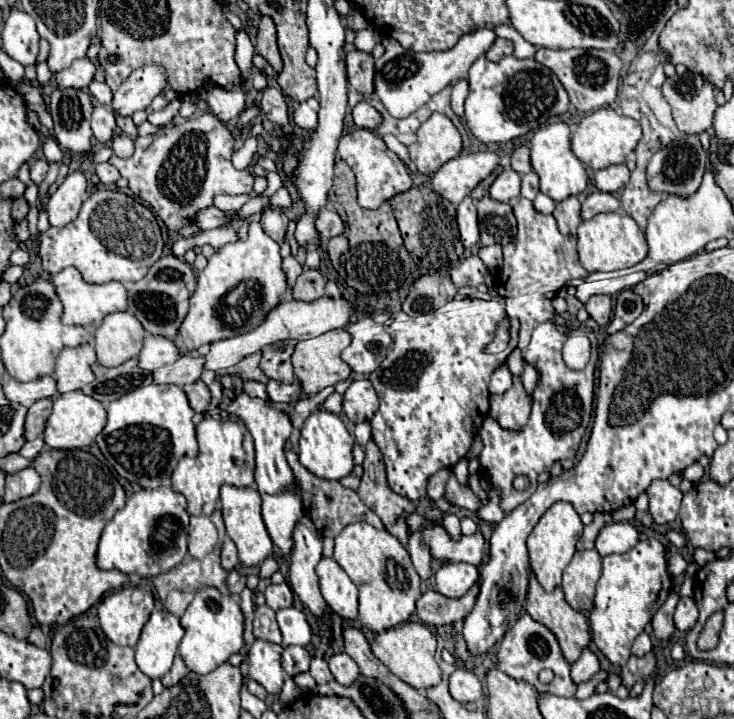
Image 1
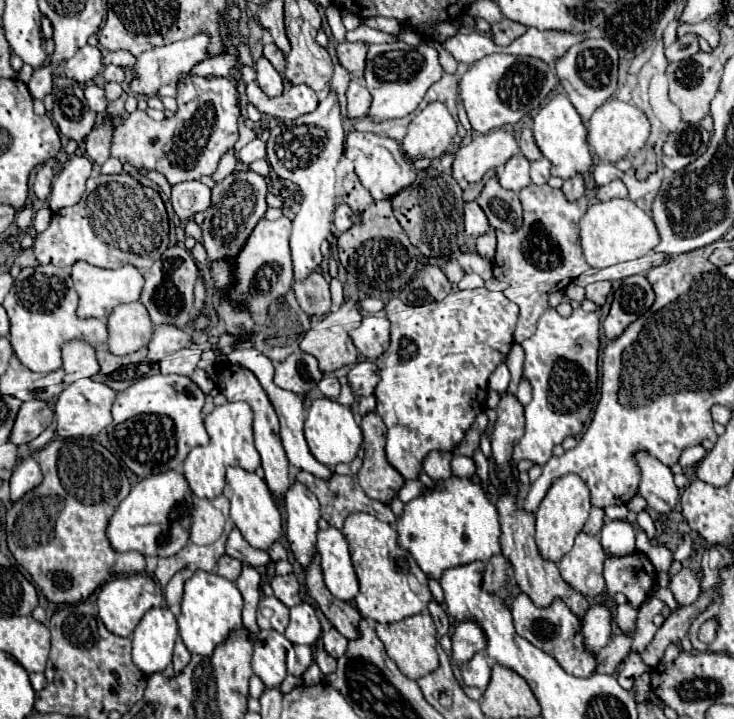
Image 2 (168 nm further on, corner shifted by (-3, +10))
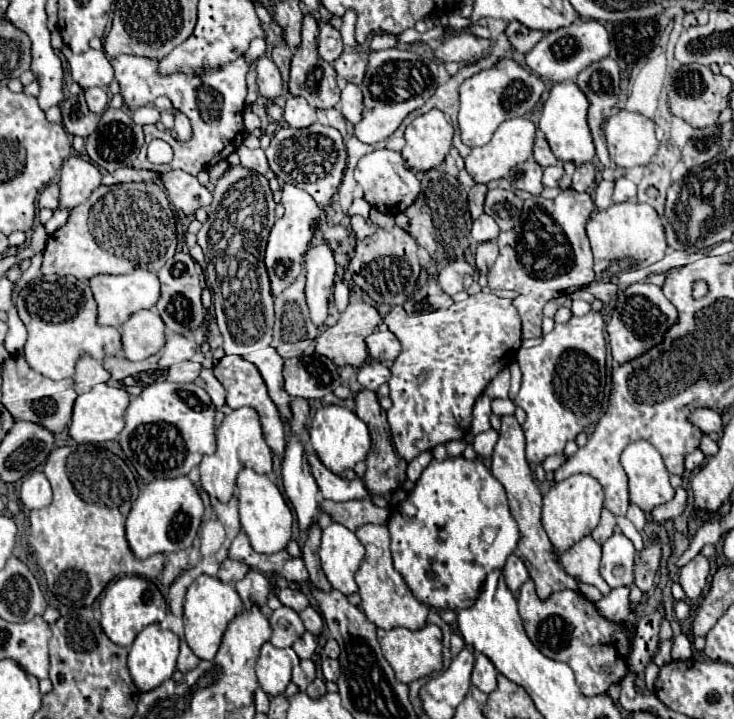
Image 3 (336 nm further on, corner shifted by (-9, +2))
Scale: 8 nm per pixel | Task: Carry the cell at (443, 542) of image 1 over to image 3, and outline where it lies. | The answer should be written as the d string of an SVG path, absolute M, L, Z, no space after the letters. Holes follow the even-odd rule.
M464 456L458 458L446 458L446 460L432 460L420 474L420 478L416 480L414 488L406 494L406 498L396 504L390 510L390 522L388 522L388 530L392 536L392 560L394 560L394 568L402 574L404 582L408 584L408 588L412 590L412 594L426 604L430 610L460 610L460 608L468 608L474 604L474 598L478 598L478 590L482 588L482 582L486 580L486 574L490 574L490 570L502 568L506 558L514 552L516 544L518 544L518 526L508 510L508 502L506 502L506 494L504 494L504 486L490 474L490 470L486 468L486 464L482 462L482 458L476 460L466 460Z

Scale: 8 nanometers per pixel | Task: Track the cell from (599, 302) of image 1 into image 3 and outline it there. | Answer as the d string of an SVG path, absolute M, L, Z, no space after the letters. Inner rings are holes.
M592 282L586 286L586 290L592 292L592 295L598 300L602 300L604 304L608 304L616 296L618 286L612 282Z

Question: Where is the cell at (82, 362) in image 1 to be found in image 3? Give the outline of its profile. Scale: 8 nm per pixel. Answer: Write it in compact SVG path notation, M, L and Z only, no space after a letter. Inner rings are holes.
M86 354L78 360L76 376L74 376L78 394L84 394L86 390L90 390L98 382L108 382L108 378L110 378L110 374L104 370L102 362L98 362Z

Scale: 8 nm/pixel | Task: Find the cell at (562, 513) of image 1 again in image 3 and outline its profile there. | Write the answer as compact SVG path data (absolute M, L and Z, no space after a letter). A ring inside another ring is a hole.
M574 474L562 482L552 484L552 488L544 496L542 504L542 526L550 538L550 542L558 548L558 552L568 550L582 536L588 536L598 524L600 510L604 504L604 492L596 478L588 474Z

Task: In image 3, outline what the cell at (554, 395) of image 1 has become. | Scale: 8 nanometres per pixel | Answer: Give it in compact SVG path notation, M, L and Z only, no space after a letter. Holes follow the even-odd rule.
M600 312L572 316L566 324L556 324L544 342L534 348L518 350L522 386L514 404L526 412L522 426L526 436L526 458L532 464L562 454L568 440L590 426L602 414L606 384L606 340Z

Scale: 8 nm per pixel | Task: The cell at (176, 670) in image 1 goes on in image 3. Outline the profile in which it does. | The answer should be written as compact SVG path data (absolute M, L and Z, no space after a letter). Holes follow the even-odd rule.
M182 640L182 642L180 642L180 654L178 654L176 668L178 668L182 674L186 674L186 672L194 670L194 668L198 666L198 662L200 662L200 658L198 658L198 656L190 650L190 646Z

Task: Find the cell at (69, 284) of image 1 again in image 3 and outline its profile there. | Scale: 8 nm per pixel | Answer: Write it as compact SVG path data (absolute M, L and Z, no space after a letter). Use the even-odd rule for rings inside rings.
M142 268L134 270L128 276L110 276L110 274L94 276L90 280L90 288L98 302L98 324L104 324L104 326L122 326L134 312L142 308L154 308L154 304L160 298L158 276Z

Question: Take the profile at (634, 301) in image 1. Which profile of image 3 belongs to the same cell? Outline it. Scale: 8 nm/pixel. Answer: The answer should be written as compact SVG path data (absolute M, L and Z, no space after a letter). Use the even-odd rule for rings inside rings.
M638 282L628 286L626 290L620 290L616 308L606 326L614 362L616 364L632 362L634 358L638 358L638 354L646 354L650 346L660 346L662 334L666 334L666 330L670 330L674 322L678 322L678 310L674 310L670 300L664 296L662 288L648 282Z

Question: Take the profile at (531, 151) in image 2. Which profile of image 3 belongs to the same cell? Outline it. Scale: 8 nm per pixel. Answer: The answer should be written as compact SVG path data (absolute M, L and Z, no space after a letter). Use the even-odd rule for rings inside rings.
M538 130L536 132L536 144L534 144L534 160L540 164L540 166L552 166L552 164L558 164L558 158L554 158L544 134Z

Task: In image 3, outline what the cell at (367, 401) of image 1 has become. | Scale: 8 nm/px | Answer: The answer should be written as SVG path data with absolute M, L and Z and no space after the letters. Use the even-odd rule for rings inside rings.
M370 360L370 362L366 362L360 370L358 370L358 382L360 382L360 386L364 386L364 388L368 388L368 390L378 390L378 386L382 386L382 384L386 384L388 380L390 380L390 368L388 366L384 366L382 362L378 362L378 360Z

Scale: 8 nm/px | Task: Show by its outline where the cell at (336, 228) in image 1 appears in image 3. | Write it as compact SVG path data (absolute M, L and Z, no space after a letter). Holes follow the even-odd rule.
M352 216L350 224L352 224L352 230L358 238L366 238L366 236L374 234L374 224L362 216Z

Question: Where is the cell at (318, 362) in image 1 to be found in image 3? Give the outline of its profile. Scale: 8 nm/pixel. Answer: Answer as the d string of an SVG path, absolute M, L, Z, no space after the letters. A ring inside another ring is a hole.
M350 302L348 308L342 312L340 320L336 326L332 328L326 328L314 342L316 342L316 352L318 354L324 354L326 358L330 358L336 366L354 366L354 368L360 368L366 358L368 358L368 350L366 350L366 336L372 334L378 324L380 324L380 314L374 306L366 304L366 302Z

